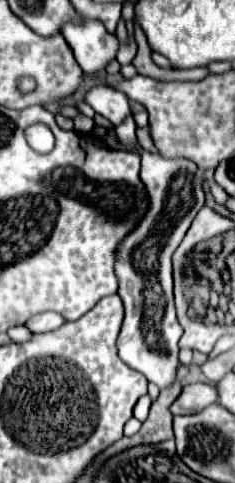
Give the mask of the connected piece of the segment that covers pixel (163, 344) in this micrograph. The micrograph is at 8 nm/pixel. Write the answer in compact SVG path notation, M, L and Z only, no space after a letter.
M117 136L114 141L124 151L136 149L142 157L140 179L146 183L150 195L150 215L142 219L142 227L128 235L118 245L116 275L120 281L118 295L122 297L126 317L118 337L118 355L132 369L140 371L150 383L166 389L174 383L178 361L178 341L182 337L182 325L176 319L172 297L172 253L186 235L192 219L204 205L204 191L198 167L190 159L166 159L160 153L146 151L138 141L122 143Z

